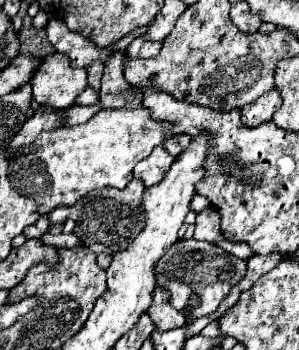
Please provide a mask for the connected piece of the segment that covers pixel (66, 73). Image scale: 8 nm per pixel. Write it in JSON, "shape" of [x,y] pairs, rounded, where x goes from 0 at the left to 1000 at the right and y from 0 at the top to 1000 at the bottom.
{"shape":[[[207,151],[161,157],[107,220],[107,277],[147,306],[221,311],[294,249],[288,197],[247,197]]]}

